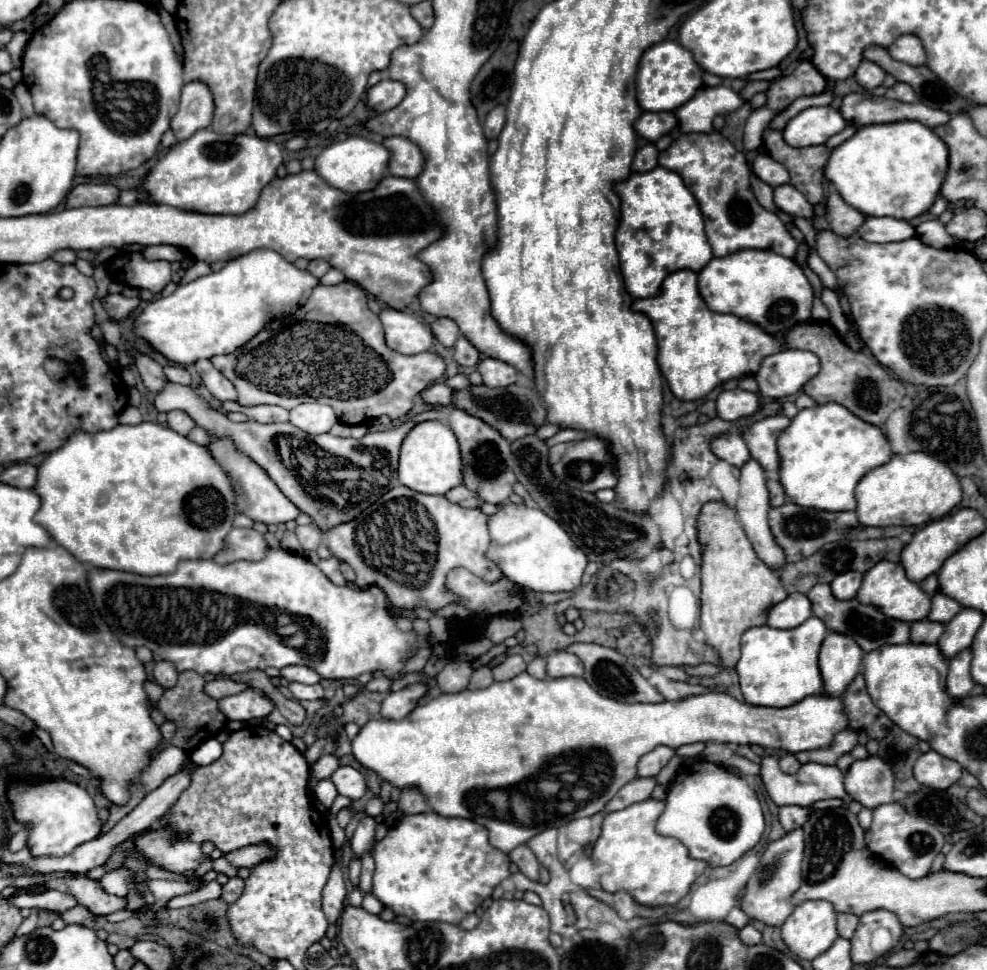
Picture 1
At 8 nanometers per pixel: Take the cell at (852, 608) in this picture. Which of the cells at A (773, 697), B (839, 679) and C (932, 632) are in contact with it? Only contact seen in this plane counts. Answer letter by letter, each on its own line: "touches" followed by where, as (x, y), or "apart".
A: touches (823, 622)
B: touches (849, 638)
C: touches (908, 631)

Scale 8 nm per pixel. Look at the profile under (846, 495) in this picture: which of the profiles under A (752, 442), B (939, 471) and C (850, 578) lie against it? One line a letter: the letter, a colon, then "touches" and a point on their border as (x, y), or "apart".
A: touches (777, 446)
B: touches (864, 475)
C: apart

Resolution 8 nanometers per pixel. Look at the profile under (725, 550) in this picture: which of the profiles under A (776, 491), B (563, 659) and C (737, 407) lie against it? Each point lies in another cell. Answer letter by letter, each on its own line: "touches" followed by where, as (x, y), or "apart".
A: apart
B: apart
C: apart

